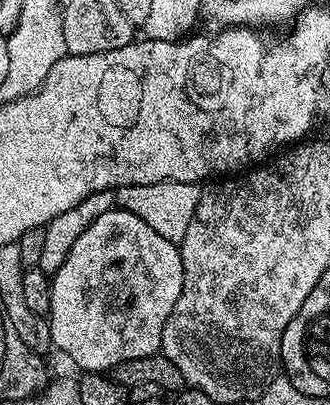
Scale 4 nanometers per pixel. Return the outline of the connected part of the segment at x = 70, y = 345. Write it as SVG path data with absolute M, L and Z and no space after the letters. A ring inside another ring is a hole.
M112 209L97 217L77 241L73 241L73 249L69 249L69 257L65 257L65 265L57 269L57 273L50 276L51 281L51 309L49 322L51 325L51 341L56 348L60 347L73 362L80 368L80 372L97 371L110 372L111 368L121 365L121 361L133 361L133 357L149 357L160 354L163 345L163 330L165 321L169 321L169 313L173 313L173 305L177 305L177 297L181 297L183 288L183 266L181 265L181 253L173 241L165 241L161 233L156 233L150 225L145 225L141 217L122 209Z

